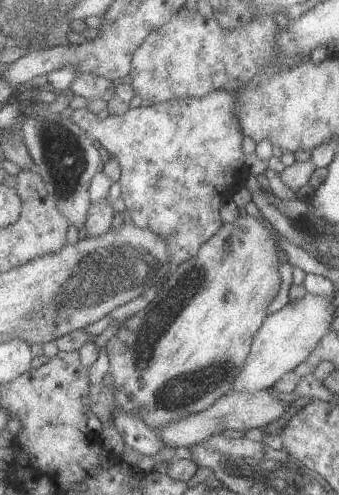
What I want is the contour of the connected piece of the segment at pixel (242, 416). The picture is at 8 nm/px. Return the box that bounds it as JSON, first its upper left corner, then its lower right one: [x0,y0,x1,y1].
[157,390,289,448]

